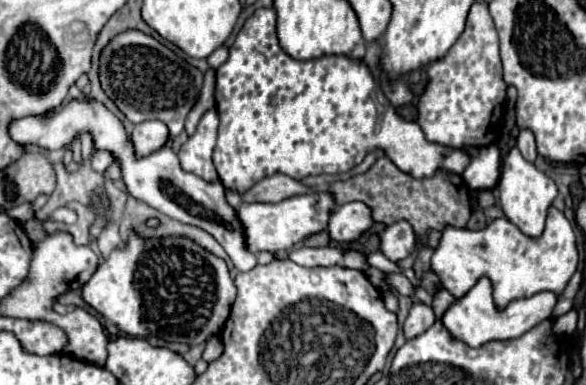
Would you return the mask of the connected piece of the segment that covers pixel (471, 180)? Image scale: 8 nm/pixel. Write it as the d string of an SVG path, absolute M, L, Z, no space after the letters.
M488 145L480 149L480 155L470 161L466 171L462 173L466 185L474 191L478 189L494 189L500 177L500 153L496 145Z

